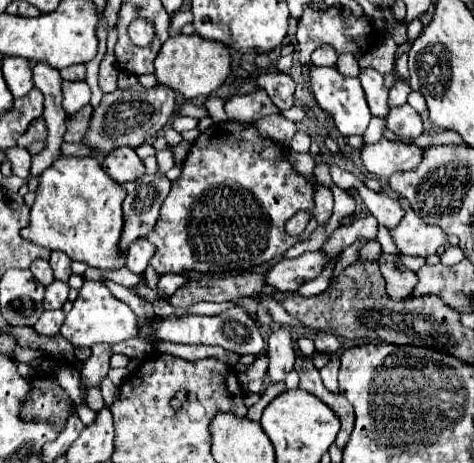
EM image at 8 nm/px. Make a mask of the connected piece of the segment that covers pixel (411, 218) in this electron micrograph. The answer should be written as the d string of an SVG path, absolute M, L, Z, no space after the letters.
M404 197L396 199L402 209L406 211L404 219L398 227L390 231L396 247L404 255L418 255L418 257L430 257L436 255L442 245L446 243L446 233L438 225L424 223L410 207L410 203Z

